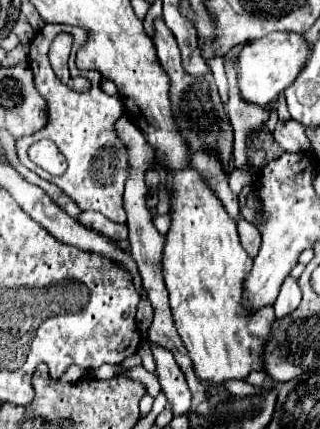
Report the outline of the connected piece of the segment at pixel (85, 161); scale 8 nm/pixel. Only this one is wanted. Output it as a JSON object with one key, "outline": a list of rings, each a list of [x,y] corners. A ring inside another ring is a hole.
{"outline":[[[45,24],[45,28],[41,32],[37,32],[37,36],[31,42],[31,52],[29,52],[29,66],[33,68],[35,74],[35,86],[39,90],[39,94],[45,98],[47,102],[47,124],[43,130],[39,130],[35,134],[35,138],[49,138],[57,144],[57,148],[61,150],[61,154],[67,158],[67,172],[63,176],[49,176],[45,170],[36,168],[27,156],[29,146],[33,144],[33,136],[29,138],[21,138],[17,140],[17,154],[19,160],[31,168],[33,172],[37,172],[41,178],[57,184],[67,196],[71,196],[83,210],[95,210],[101,212],[103,216],[107,216],[113,222],[127,222],[127,212],[123,208],[123,188],[125,182],[131,174],[131,166],[129,166],[129,152],[125,142],[119,138],[117,134],[117,120],[124,113],[123,103],[117,96],[107,96],[101,90],[101,80],[103,74],[99,70],[89,70],[89,80],[91,80],[91,90],[87,94],[77,94],[73,90],[69,90],[53,72],[47,52],[49,46],[53,42],[53,38],[59,32],[71,32],[75,36],[73,46],[83,48],[83,44],[87,42],[87,32],[79,26],[67,26],[67,24]]]}

